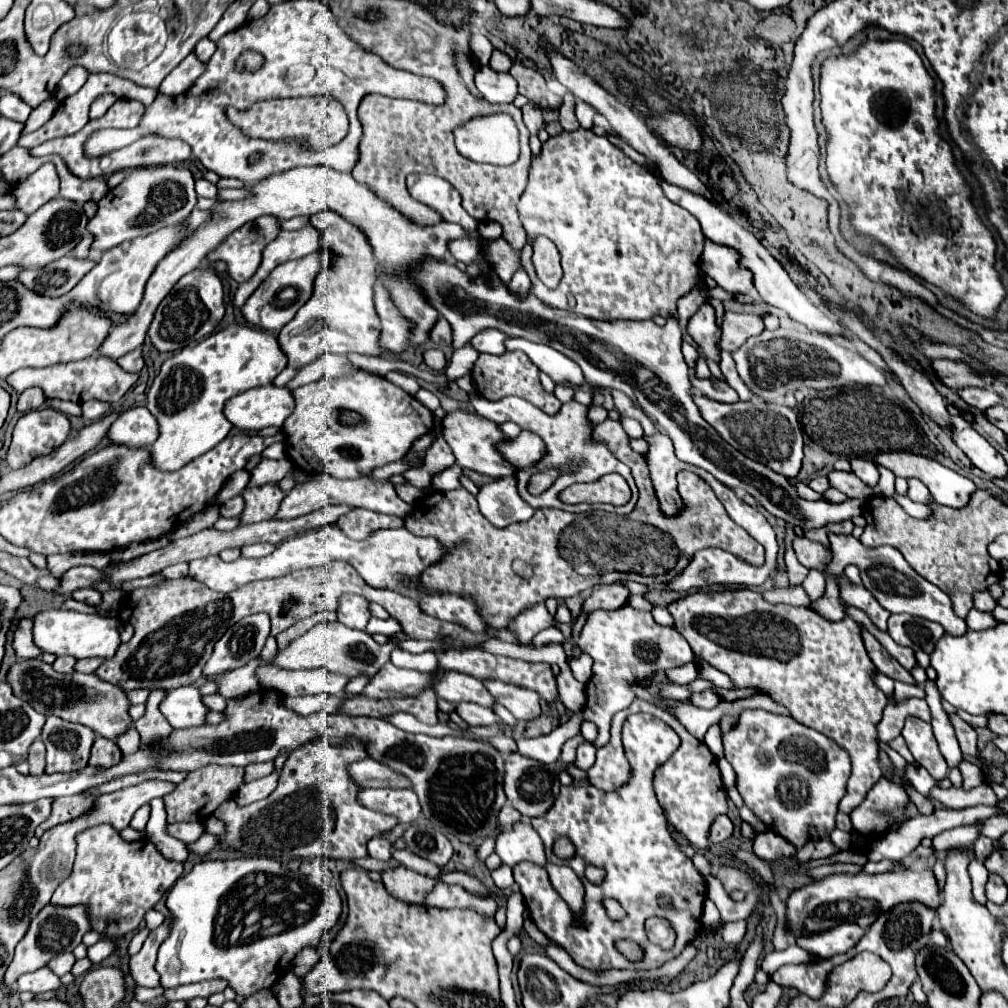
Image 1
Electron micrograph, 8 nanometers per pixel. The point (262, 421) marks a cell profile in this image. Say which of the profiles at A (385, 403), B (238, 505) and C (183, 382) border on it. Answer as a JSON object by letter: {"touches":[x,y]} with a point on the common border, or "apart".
{"A":{"touches":[292,410]},"B":"apart","C":{"touches":[237,395]}}

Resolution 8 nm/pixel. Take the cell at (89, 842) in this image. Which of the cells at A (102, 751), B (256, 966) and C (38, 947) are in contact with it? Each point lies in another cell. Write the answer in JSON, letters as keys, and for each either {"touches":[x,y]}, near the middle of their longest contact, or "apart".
{"A":"apart","B":{"touches":[174,883]},"C":{"touches":[74,906]}}

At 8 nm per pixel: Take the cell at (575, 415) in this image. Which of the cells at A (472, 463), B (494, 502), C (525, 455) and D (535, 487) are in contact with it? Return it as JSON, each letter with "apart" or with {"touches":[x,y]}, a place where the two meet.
{"A":{"touches":[486,417]},"B":{"touches":[521,495]},"C":{"touches":[539,436]},"D":{"touches":[542,471]}}

